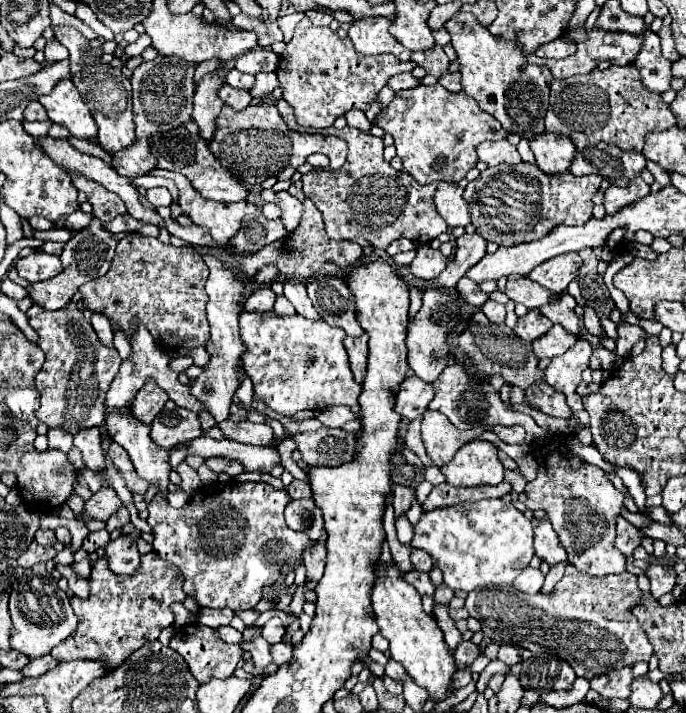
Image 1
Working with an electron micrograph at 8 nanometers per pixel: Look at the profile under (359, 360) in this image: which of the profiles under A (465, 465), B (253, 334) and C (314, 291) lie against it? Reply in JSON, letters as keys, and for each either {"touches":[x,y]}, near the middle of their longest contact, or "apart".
{"A":"apart","B":{"touches":[348,361]},"C":{"touches":[355,336]}}

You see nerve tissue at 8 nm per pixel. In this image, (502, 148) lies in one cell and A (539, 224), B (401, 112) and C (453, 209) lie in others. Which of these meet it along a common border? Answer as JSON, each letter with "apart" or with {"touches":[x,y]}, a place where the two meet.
{"A":{"touches":[504,164]},"B":{"touches":[484,141]},"C":"apart"}

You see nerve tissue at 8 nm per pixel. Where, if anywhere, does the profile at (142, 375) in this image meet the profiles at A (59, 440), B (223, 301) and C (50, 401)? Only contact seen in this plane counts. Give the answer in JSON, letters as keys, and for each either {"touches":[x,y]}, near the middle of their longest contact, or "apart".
{"A":"apart","B":{"touches":[195,398]},"C":{"touches":[110,385]}}

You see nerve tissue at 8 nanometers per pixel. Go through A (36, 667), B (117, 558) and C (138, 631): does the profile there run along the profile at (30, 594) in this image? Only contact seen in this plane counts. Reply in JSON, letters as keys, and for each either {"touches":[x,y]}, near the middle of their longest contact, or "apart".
{"A":{"touches":[40,656]},"B":"apart","C":{"touches":[73,630]}}

